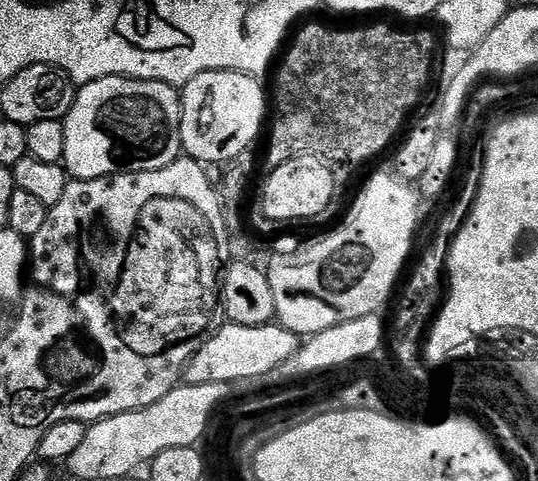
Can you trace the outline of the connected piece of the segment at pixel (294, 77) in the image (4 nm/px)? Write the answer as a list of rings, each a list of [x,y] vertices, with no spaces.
[[[311,23],[308,27],[300,26],[294,32],[281,62],[278,64],[279,72],[275,75],[275,99],[273,95],[273,111],[275,107],[275,121],[271,127],[271,140],[267,143],[267,164],[268,168],[281,165],[290,159],[296,159],[299,155],[315,155],[323,162],[328,163],[335,171],[335,186],[343,189],[343,186],[350,181],[351,175],[347,171],[341,171],[339,167],[359,167],[362,163],[370,161],[374,155],[379,155],[391,142],[396,142],[395,134],[404,130],[403,122],[411,115],[411,110],[419,103],[427,82],[431,79],[431,62],[435,59],[435,39],[427,31],[402,31],[399,27],[390,27],[387,23],[371,23],[368,27],[326,27],[323,23]]]

